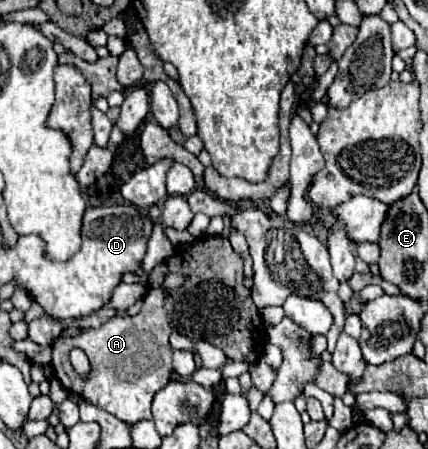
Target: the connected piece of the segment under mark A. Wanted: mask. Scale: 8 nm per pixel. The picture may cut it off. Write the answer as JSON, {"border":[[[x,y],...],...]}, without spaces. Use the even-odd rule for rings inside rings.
{"border":[[[149,289],[143,297],[141,311],[133,317],[115,317],[99,329],[89,329],[77,337],[59,337],[53,343],[53,371],[61,385],[87,399],[95,407],[115,415],[117,419],[133,425],[143,419],[151,419],[153,395],[167,385],[173,365],[171,365],[171,345],[169,345],[171,325],[167,321],[167,311],[163,305],[163,289]],[[79,347],[87,353],[91,361],[89,379],[81,379],[71,363],[69,351]]]}

